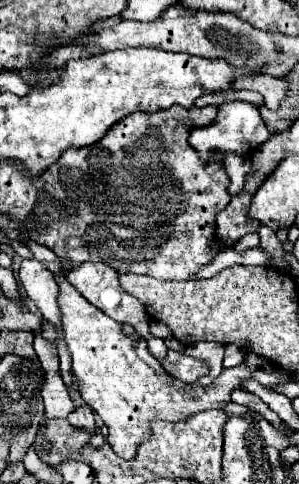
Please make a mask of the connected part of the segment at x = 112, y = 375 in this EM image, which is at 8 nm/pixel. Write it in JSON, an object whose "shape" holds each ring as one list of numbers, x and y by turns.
{"shape":[[62,260,62,266,66,272,62,276,56,276,56,282,60,286,58,304,62,310,64,338,72,354,72,370,78,382,78,392,84,402,104,420,108,428,106,442,120,458,134,460,136,448,150,436,152,420,188,420,188,416,194,416,196,412,220,410,224,404,232,402,230,392,234,388,240,388,240,380,250,378,252,370,268,364,266,358,248,354,248,364,226,368,210,386,182,384,180,380,174,380,164,372,160,362,152,356,146,342,138,334,126,336,120,322,108,318,84,296,80,296,80,292,76,292,76,288,72,288,66,280,72,264,68,260]]}

